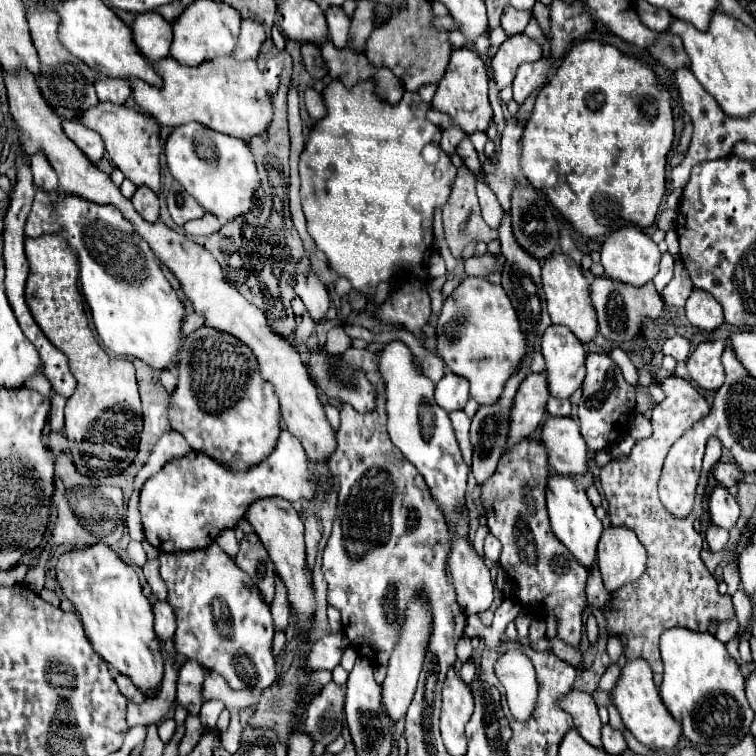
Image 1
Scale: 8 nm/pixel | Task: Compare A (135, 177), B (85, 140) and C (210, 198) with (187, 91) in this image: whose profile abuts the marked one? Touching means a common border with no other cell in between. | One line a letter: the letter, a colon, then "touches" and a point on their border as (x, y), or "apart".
A: touches (150, 116)
B: apart
C: touches (212, 130)

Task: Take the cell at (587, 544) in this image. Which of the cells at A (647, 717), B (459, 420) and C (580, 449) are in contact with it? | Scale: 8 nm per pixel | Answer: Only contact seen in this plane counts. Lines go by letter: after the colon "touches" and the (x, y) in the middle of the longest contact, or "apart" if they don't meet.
A: apart
B: apart
C: touches (562, 475)

